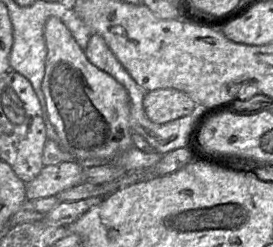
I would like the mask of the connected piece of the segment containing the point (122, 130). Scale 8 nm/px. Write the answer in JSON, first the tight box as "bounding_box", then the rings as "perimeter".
{"bounding_box":[42,17,133,159],"perimeter":[[[49,17],[44,24],[47,48],[42,91],[46,101],[48,118],[63,145],[77,159],[105,158],[116,155],[133,146],[129,124],[130,101],[127,90],[111,75],[100,70],[87,59],[85,52],[74,40],[70,31],[57,17]]]}

